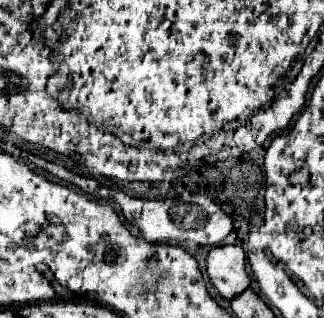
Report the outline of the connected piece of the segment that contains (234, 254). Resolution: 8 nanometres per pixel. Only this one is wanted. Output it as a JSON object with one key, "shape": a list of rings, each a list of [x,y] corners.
{"shape":[[[221,245],[211,249],[207,255],[207,273],[219,295],[229,301],[251,285],[241,245]]]}

